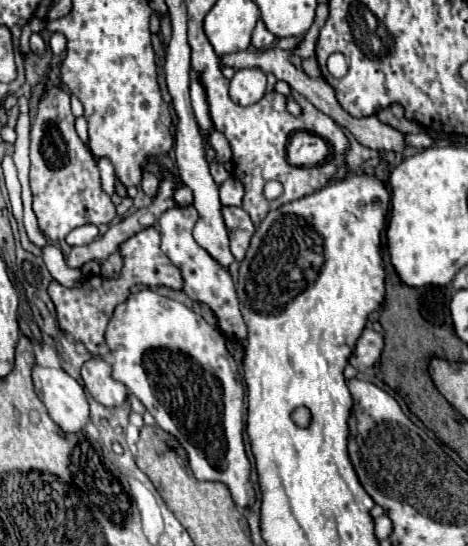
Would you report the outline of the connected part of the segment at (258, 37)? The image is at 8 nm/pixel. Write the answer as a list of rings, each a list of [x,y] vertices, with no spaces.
[[[259,20],[257,26],[255,26],[255,32],[253,32],[253,40],[251,40],[253,48],[255,50],[265,50],[265,48],[271,48],[273,42],[275,42],[275,36],[267,30],[263,20]]]

